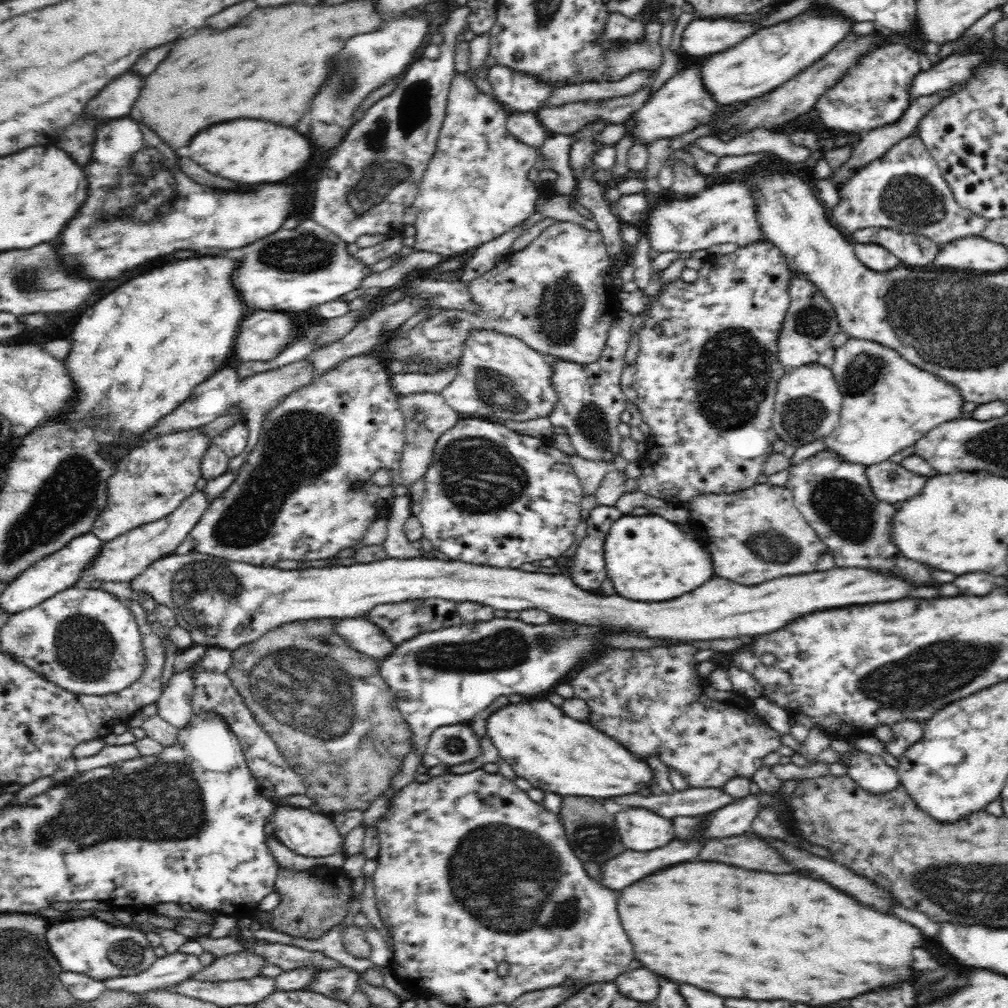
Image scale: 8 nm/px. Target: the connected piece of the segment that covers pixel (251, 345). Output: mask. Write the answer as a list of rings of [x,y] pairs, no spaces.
[[[253,311],[240,323],[239,333],[234,342],[232,358],[238,366],[243,362],[257,361],[270,362],[279,356],[286,348],[300,340],[300,334],[288,313],[280,311]]]

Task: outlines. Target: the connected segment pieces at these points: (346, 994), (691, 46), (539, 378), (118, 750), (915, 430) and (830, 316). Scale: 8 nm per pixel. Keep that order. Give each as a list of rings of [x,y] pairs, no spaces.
[[[348,967],[320,971],[314,974],[312,982],[302,989],[346,1002],[358,989],[358,976],[360,973]]]
[[[690,18],[683,29],[682,48],[693,59],[705,59],[740,44],[762,27],[766,26],[756,26],[756,20]]]
[[[468,330],[461,350],[461,363],[455,379],[441,390],[446,402],[461,417],[491,418],[500,422],[526,422],[546,417],[556,406],[558,395],[552,389],[549,357],[523,340],[497,330]]]
[[[134,743],[122,745],[104,745],[96,756],[76,759],[76,767],[80,773],[92,772],[104,766],[114,766],[128,760],[136,760],[141,754]]]
[[[848,338],[846,343],[835,349],[835,359],[831,366],[832,374],[842,393],[843,403],[840,413],[840,426],[825,437],[828,450],[833,450],[848,462],[857,462],[866,466],[888,460],[892,454],[900,452],[906,446],[914,445],[932,428],[942,422],[950,422],[962,416],[964,400],[956,386],[940,380],[938,376],[916,368],[906,362],[897,350],[880,344],[878,341]]]
[[[794,274],[790,279],[788,288],[790,304],[777,340],[778,360],[788,370],[817,363],[820,354],[831,348],[832,337],[841,332],[834,307],[824,294],[802,274]]]

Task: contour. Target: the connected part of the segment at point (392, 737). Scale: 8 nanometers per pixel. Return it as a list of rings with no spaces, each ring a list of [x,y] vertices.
[[[316,618],[305,622],[287,623],[270,630],[255,642],[240,645],[238,649],[233,650],[231,668],[225,672],[248,709],[252,711],[254,720],[272,737],[288,766],[303,778],[304,786],[307,786],[305,795],[312,799],[316,806],[320,806],[321,812],[331,816],[348,810],[364,812],[378,796],[388,791],[392,786],[393,775],[401,770],[405,756],[412,750],[413,741],[409,725],[396,706],[396,698],[390,694],[388,685],[379,673],[380,663],[352,649],[346,640],[340,638],[336,631],[338,621],[339,619]]]

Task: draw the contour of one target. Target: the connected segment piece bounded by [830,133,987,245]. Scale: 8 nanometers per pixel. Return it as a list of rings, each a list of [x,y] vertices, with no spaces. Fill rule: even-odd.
[[[916,134],[907,136],[892,146],[885,154],[857,172],[839,188],[839,200],[832,208],[832,223],[846,228],[848,232],[860,228],[882,228],[896,230],[904,234],[915,234],[943,245],[961,238],[976,237],[987,226],[984,218],[979,218],[954,200],[953,193],[942,177],[936,160],[930,155],[928,147],[921,142]]]

